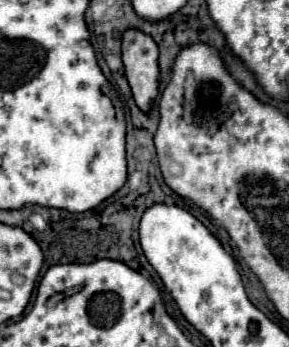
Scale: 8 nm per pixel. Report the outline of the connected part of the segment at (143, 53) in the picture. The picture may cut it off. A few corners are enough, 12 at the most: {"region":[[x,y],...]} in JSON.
{"region":[[142,30],[122,34],[134,100],[148,112],[158,94],[158,46]]}

